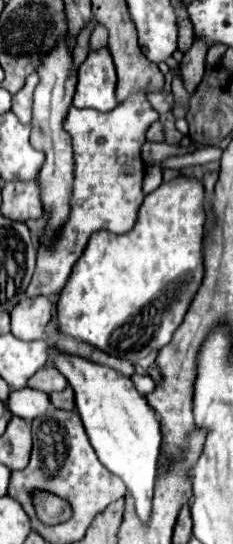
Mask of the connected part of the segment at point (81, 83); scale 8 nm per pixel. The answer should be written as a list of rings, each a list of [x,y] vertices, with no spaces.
[[[106,48],[88,54],[78,70],[78,84],[74,94],[76,108],[94,108],[100,112],[110,112],[116,106],[116,70],[112,56]]]

